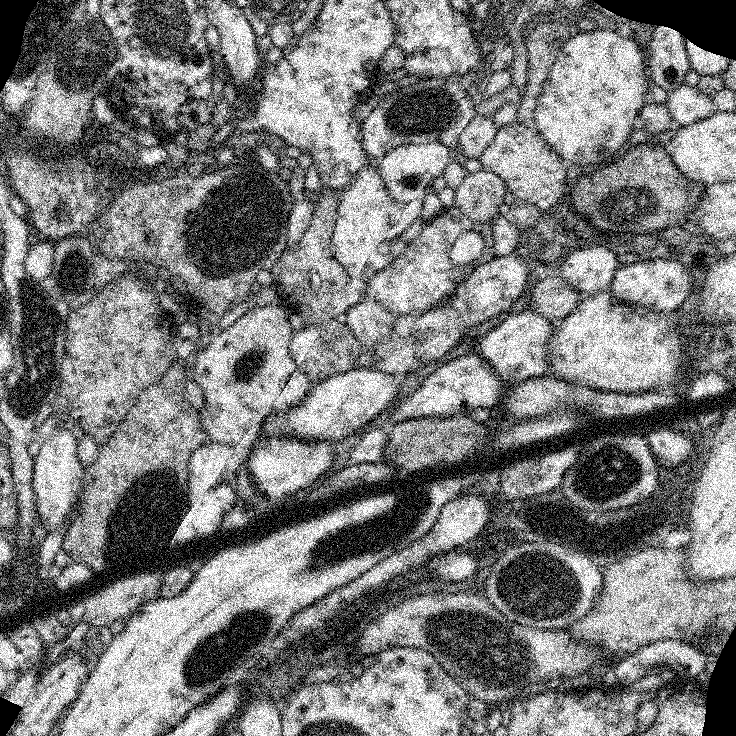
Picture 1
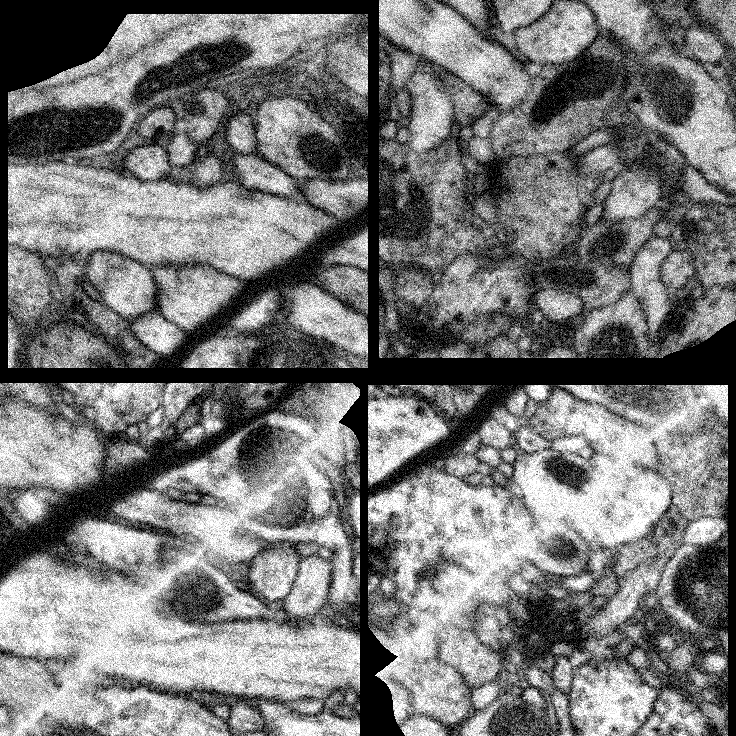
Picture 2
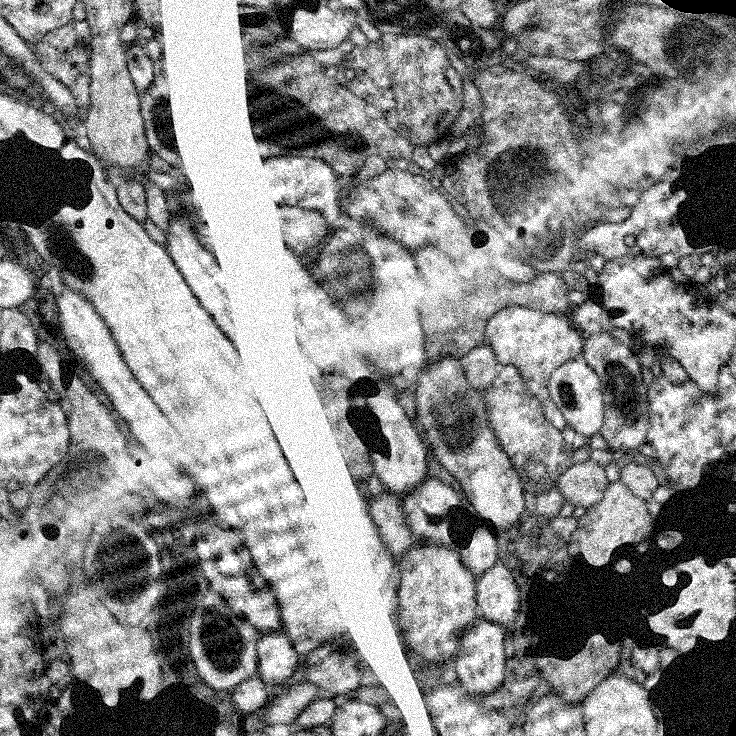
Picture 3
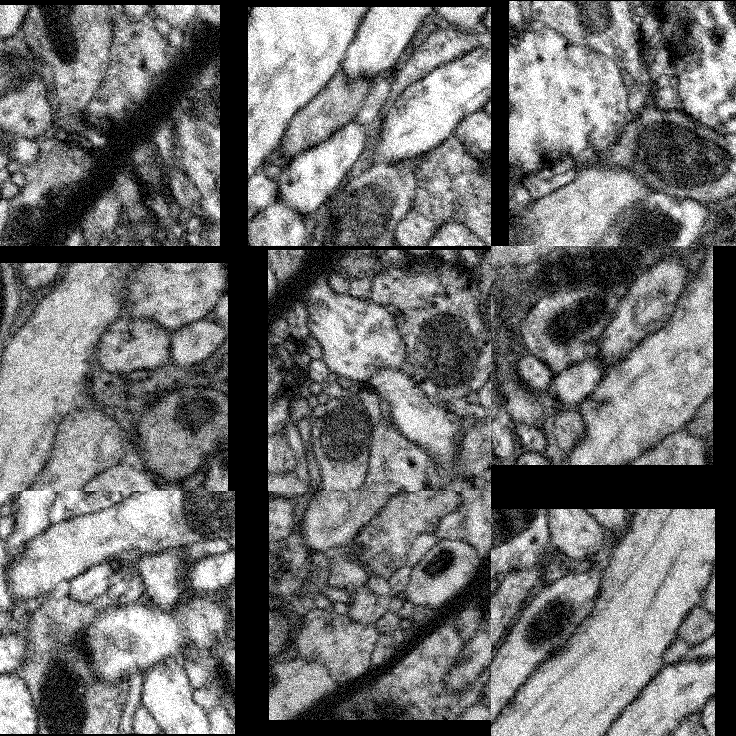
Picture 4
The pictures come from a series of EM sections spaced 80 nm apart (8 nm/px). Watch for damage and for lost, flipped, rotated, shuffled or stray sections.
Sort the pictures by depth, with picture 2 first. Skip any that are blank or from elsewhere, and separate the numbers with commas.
2, 4, 3, 1

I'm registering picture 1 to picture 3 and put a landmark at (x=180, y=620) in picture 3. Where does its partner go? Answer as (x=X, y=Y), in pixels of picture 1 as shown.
(x=582, y=522)

